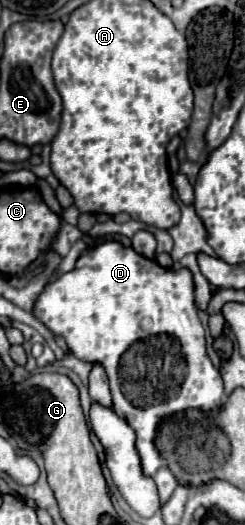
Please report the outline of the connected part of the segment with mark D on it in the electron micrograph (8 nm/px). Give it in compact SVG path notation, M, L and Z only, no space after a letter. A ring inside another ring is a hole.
M103 241L99 243L97 247L87 247L75 267L69 271L69 273L63 273L59 279L53 279L51 283L47 283L43 287L43 291L39 293L39 297L35 299L35 305L33 305L33 315L53 333L53 335L61 335L65 341L67 341L67 347L71 349L73 353L73 347L71 345L77 345L77 357L81 361L87 361L87 363L99 363L107 377L109 377L109 383L111 383L111 395L113 395L113 411L119 415L119 417L125 417L125 421L135 429L137 433L137 451L139 451L139 457L141 457L141 465L143 465L143 473L145 475L153 475L163 463L165 459L161 457L159 449L155 447L155 435L157 435L157 427L163 419L175 415L175 413L181 413L181 411L187 411L187 409L199 409L203 413L207 411L213 411L213 409L219 409L223 405L223 379L221 379L221 373L213 367L209 355L207 355L207 347L205 347L205 329L197 317L197 309L195 309L195 285L193 285L193 275L189 269L179 269L179 271L173 271L173 269L165 269L161 265L157 265L157 261L153 259L147 259L139 253L135 253L131 247L123 247L121 243L117 241ZM123 383L137 383L139 389L143 387L143 393L141 395L133 395L135 391L125 391Z

